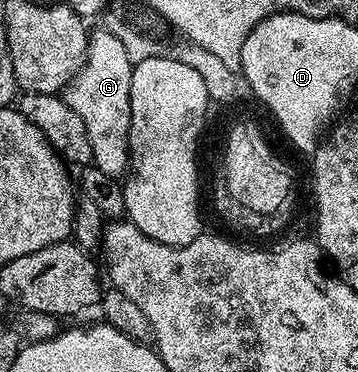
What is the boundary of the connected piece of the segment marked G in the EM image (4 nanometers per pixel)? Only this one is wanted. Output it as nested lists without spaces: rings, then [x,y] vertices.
[[[112,30],[93,31],[89,37],[89,53],[73,82],[65,88],[63,98],[87,125],[87,135],[91,137],[92,166],[105,174],[121,177],[129,170],[129,130],[131,129],[131,73],[133,62],[128,59],[127,49]]]

